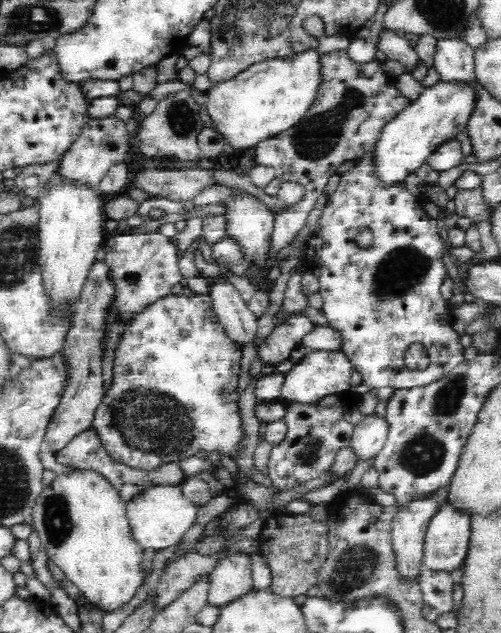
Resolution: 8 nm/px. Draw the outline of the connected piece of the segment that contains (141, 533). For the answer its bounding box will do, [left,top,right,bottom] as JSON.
[126,486,198,552]

